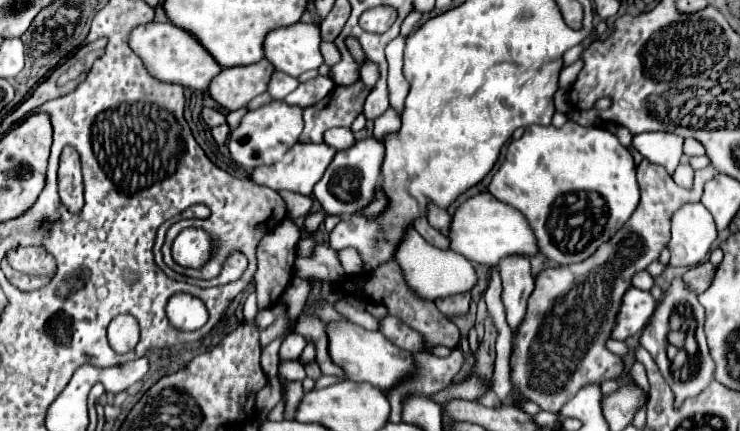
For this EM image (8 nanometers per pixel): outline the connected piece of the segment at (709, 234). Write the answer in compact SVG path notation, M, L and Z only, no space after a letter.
M702 203L682 205L670 219L670 265L694 267L708 253L716 241L716 223L712 213Z

